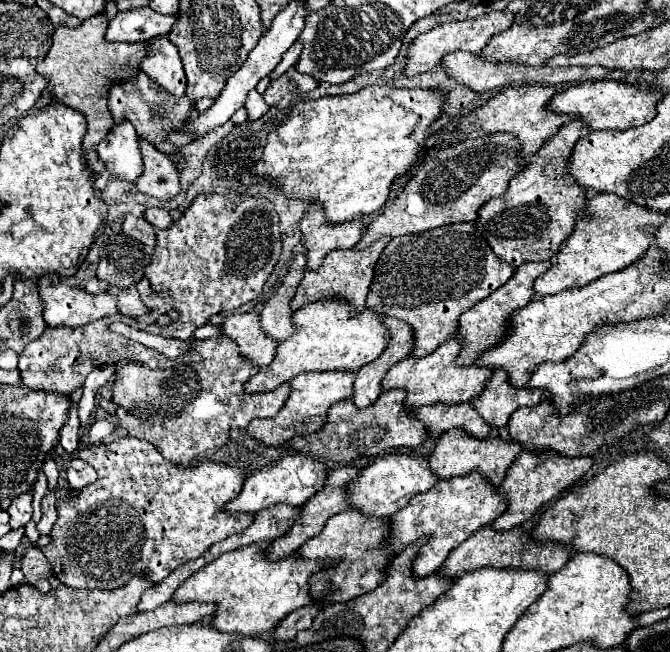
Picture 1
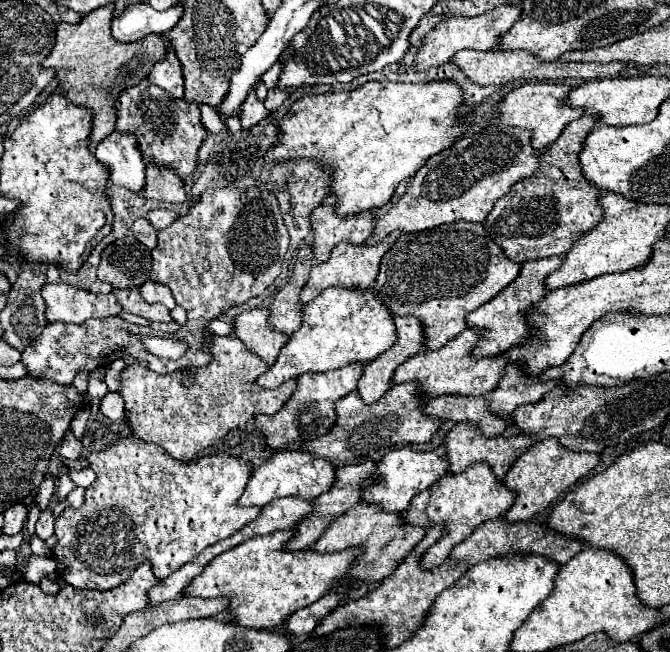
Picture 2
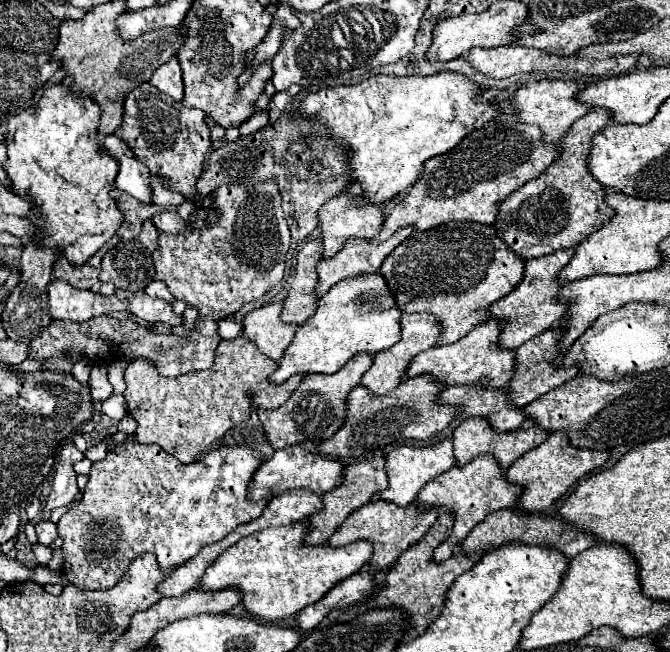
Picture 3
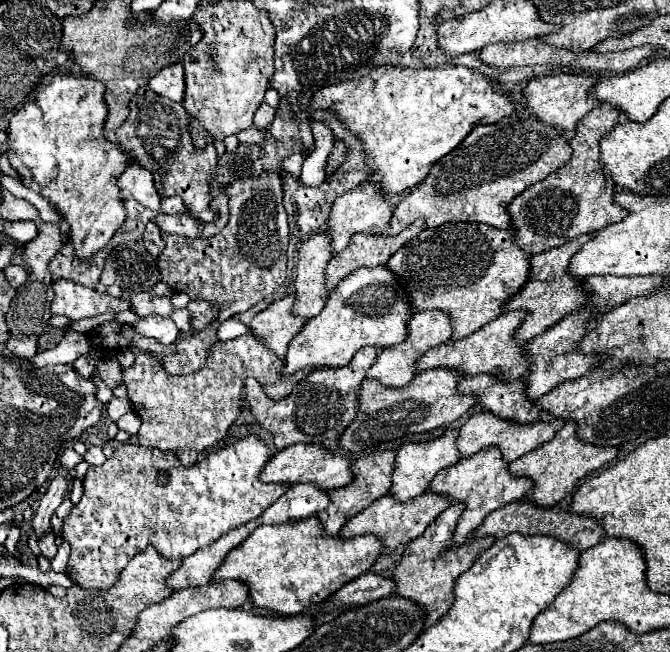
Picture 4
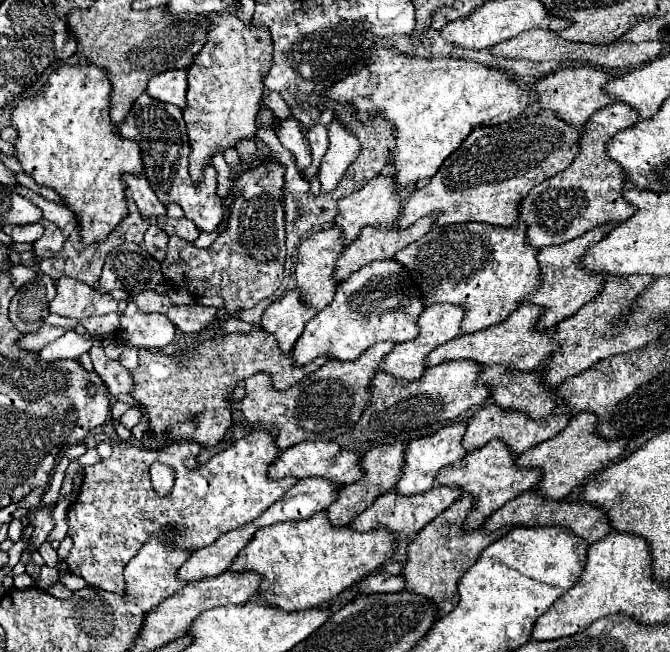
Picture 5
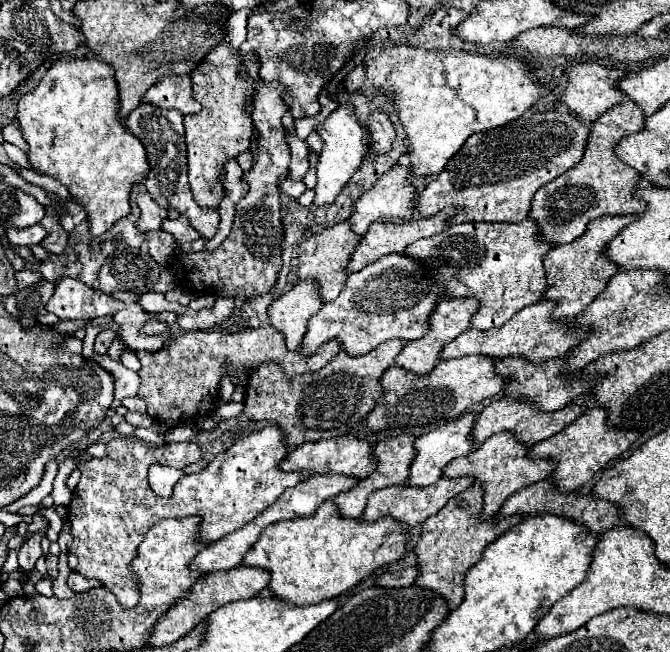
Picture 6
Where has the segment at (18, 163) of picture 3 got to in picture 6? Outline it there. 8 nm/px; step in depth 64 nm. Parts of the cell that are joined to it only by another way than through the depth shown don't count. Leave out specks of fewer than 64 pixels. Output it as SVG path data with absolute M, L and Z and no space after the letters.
M98 58L56 60L44 74L42 82L30 94L20 98L16 118L22 126L22 136L30 146L28 160L32 162L34 170L68 186L78 204L88 212L88 222L94 236L104 234L114 222L130 214L130 190L136 182L146 180L148 158L140 140L136 140L136 136L124 128L118 104L118 84L110 64Z

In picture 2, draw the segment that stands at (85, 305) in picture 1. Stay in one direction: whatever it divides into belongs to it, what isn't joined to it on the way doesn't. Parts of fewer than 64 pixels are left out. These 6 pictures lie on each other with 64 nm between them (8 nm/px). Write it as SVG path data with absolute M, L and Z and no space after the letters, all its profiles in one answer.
M44 284L42 298L46 300L46 318L48 322L74 322L82 324L90 318L108 318L116 316L122 308L116 302L116 296L110 294L92 294L60 284Z

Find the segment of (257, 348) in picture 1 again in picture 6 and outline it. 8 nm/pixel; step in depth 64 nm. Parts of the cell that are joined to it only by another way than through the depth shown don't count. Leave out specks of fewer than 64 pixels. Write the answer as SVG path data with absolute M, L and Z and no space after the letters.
M314 278L300 280L292 290L284 292L270 304L268 316L272 326L284 334L290 350L300 348L304 332L308 330L308 320L320 310L320 306L320 284Z

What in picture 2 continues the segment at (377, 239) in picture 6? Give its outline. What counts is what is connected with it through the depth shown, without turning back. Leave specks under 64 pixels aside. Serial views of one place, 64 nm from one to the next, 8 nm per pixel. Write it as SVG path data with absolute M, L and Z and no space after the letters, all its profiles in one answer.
M392 232L380 244L374 244L374 246L368 246L368 244L350 244L350 242L348 244L338 244L332 250L332 256L330 256L328 262L316 264L312 268L310 280L304 286L302 294L300 294L300 302L302 304L308 304L318 294L322 294L328 286L334 286L334 284L340 284L340 286L346 286L346 288L350 288L350 286L368 288L376 280L376 276L378 276L378 264L382 260L382 256L388 252L388 248L392 248L392 244L400 238L400 234L404 234L404 232Z

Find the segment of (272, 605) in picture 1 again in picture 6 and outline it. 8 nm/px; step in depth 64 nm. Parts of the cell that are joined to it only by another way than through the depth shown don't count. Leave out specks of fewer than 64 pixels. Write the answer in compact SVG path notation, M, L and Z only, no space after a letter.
M328 498L312 516L266 526L242 564L268 570L272 574L268 588L274 596L290 604L316 604L348 592L376 570L400 560L408 552L408 542L406 526L392 516L374 522L346 518Z

